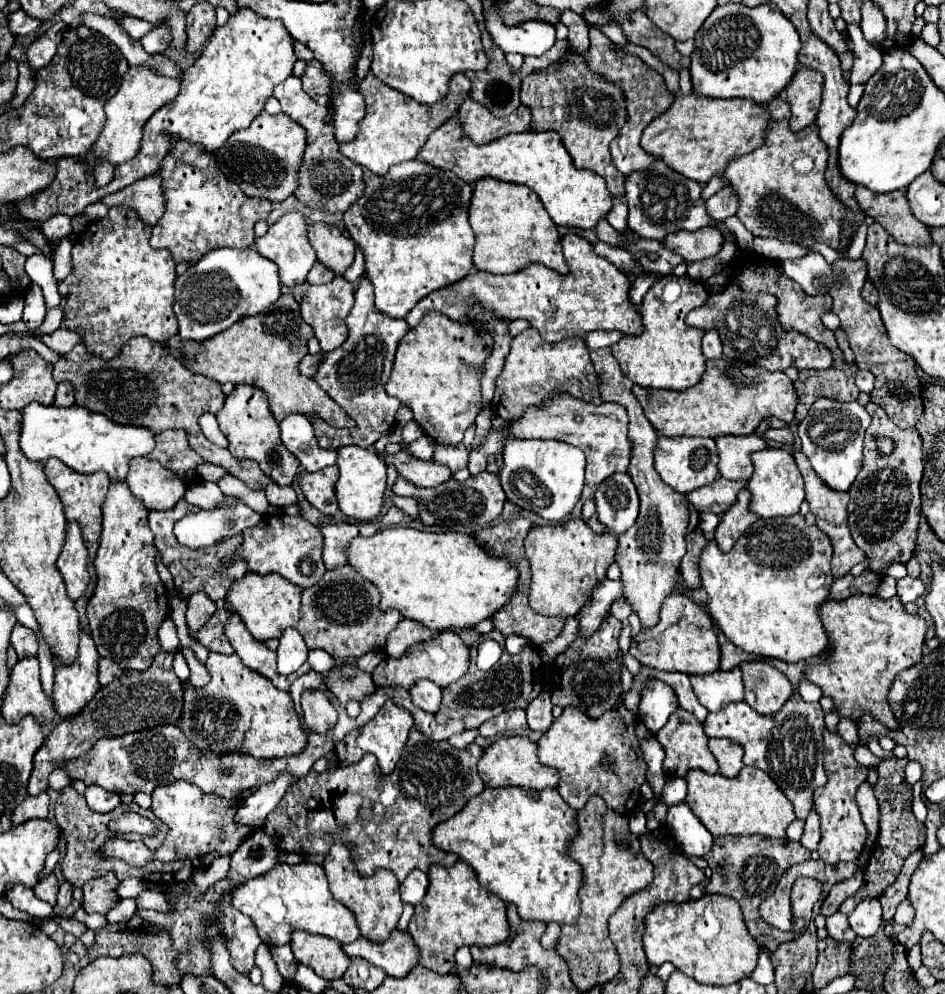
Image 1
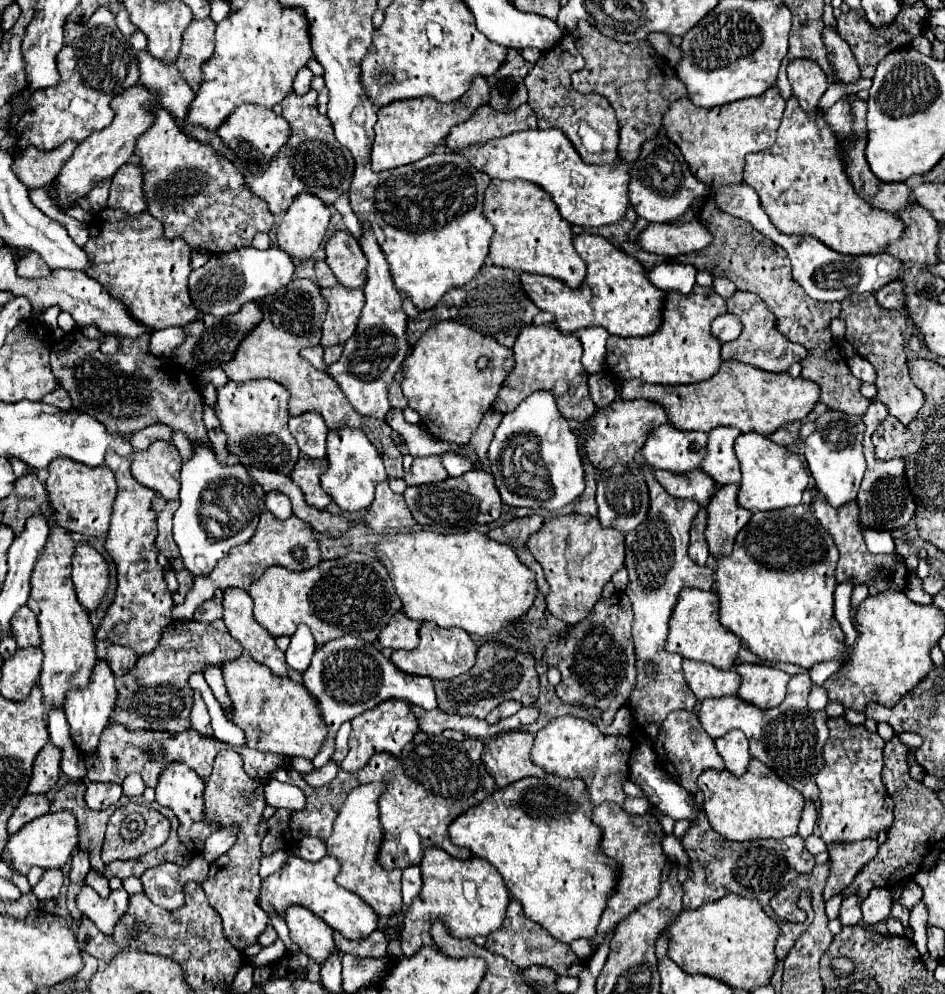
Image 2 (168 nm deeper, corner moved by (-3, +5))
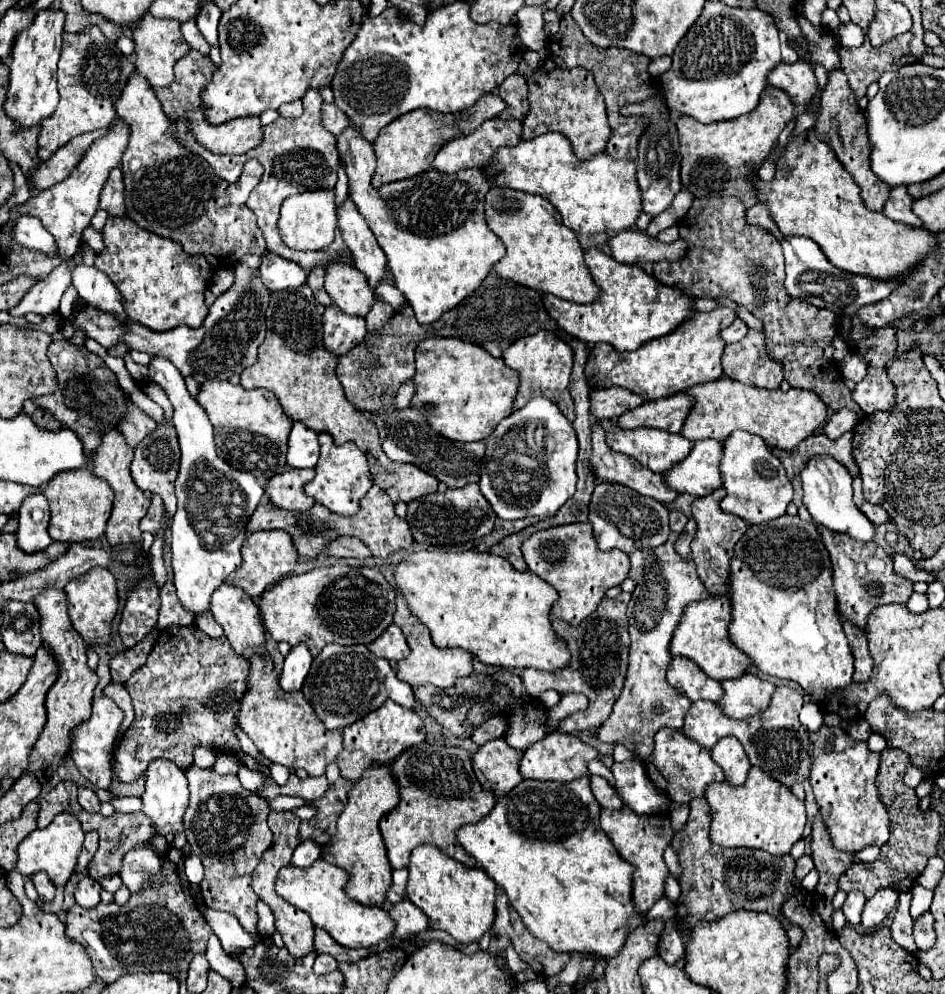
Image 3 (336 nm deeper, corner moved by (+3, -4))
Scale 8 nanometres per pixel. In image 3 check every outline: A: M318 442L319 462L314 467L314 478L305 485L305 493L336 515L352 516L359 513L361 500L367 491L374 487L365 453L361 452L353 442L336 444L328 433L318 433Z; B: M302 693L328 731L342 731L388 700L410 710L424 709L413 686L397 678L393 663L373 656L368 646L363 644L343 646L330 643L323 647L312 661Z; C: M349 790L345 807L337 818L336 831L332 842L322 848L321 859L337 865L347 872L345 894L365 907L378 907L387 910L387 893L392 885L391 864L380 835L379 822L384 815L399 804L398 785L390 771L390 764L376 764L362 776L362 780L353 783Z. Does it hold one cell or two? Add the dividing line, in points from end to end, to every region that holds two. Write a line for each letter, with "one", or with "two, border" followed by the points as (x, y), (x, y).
A: one
B: one
C: one

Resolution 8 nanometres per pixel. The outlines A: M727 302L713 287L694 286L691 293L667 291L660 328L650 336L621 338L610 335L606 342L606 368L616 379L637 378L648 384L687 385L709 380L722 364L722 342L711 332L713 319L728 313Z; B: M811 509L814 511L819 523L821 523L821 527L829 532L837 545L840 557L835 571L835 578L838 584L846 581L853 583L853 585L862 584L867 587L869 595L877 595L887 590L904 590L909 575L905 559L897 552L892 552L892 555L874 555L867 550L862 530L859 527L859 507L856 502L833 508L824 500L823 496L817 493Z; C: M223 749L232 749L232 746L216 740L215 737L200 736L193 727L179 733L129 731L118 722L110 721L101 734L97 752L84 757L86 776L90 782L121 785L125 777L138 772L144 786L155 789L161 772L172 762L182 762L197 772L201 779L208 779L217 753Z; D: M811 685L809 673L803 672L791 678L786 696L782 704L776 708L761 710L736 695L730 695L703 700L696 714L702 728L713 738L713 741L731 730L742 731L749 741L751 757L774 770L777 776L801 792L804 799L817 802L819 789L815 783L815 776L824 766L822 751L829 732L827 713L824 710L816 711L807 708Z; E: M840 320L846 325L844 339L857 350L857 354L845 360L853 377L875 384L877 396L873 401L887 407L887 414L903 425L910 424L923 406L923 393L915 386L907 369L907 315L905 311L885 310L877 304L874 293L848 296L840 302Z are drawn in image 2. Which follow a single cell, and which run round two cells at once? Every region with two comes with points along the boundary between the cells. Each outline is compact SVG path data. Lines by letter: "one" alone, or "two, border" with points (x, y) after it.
A: one
B: one
C: one
D: one
E: two, border (857, 354), (862, 355), (874, 368), (874, 382)

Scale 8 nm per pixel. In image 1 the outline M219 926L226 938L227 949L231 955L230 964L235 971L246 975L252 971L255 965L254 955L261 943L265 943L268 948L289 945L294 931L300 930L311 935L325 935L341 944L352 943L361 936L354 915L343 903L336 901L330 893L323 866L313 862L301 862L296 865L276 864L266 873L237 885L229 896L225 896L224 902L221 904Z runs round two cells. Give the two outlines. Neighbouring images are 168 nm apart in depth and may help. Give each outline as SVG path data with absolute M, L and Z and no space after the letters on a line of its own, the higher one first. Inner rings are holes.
M313 862L276 864L266 873L237 885L230 896L232 907L252 918L258 937L268 948L289 945L292 933L299 930L325 935L341 944L352 943L361 936L354 915L330 893L323 866Z
M225 896L219 911L219 926L226 938L230 964L240 974L250 973L255 965L254 955L262 941L254 922L231 905L231 896Z

